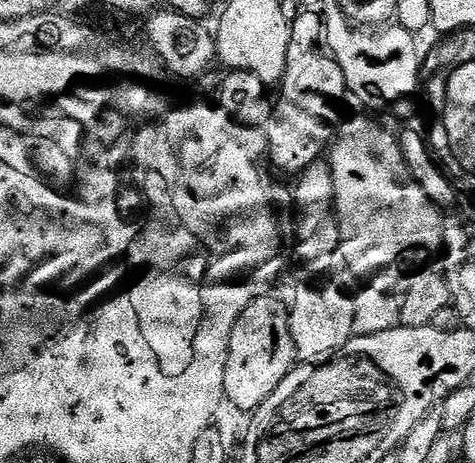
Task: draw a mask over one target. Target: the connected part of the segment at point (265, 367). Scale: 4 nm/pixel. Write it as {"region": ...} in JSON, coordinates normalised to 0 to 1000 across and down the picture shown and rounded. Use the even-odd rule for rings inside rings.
{"region":[[[566,639],[547,641],[509,674],[488,715],[488,732],[480,741],[480,784],[472,793],[474,864],[482,873],[486,866],[505,890],[518,892],[516,896],[533,894],[535,886],[575,857],[579,844],[589,836],[589,827],[623,795],[619,734],[604,661],[568,648]]]}

